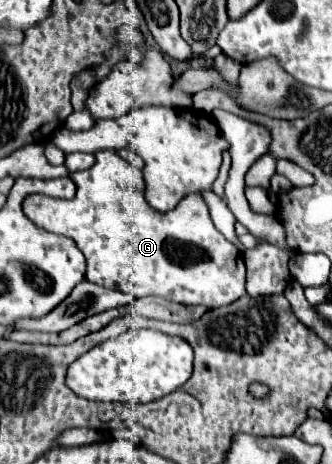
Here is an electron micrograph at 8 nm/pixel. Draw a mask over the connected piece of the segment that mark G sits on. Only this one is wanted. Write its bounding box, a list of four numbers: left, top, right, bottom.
[23,150,245,308]

